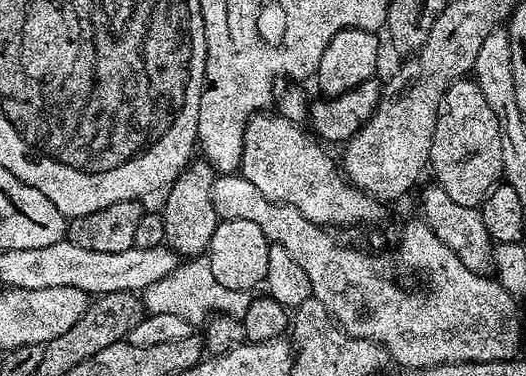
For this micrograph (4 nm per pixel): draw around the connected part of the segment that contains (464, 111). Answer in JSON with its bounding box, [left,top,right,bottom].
[430,79,503,207]

